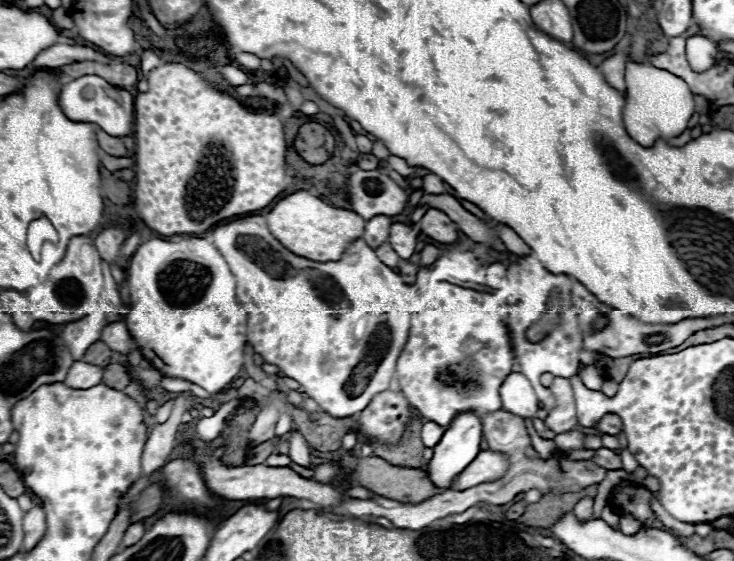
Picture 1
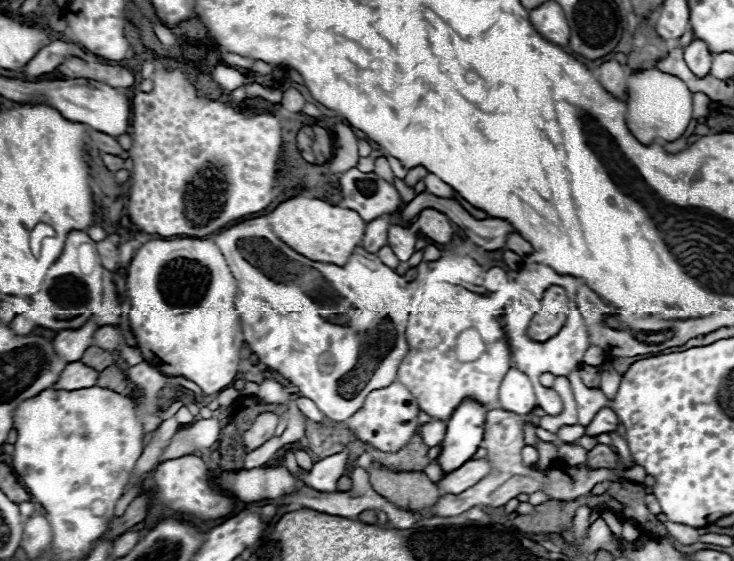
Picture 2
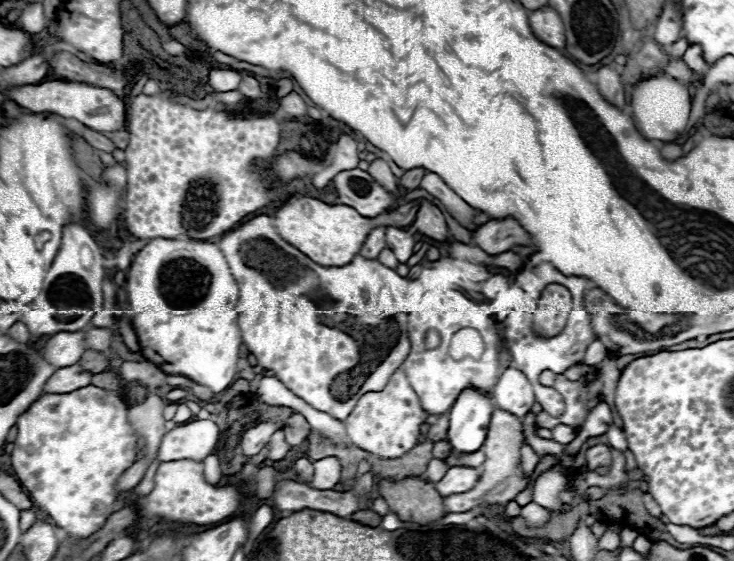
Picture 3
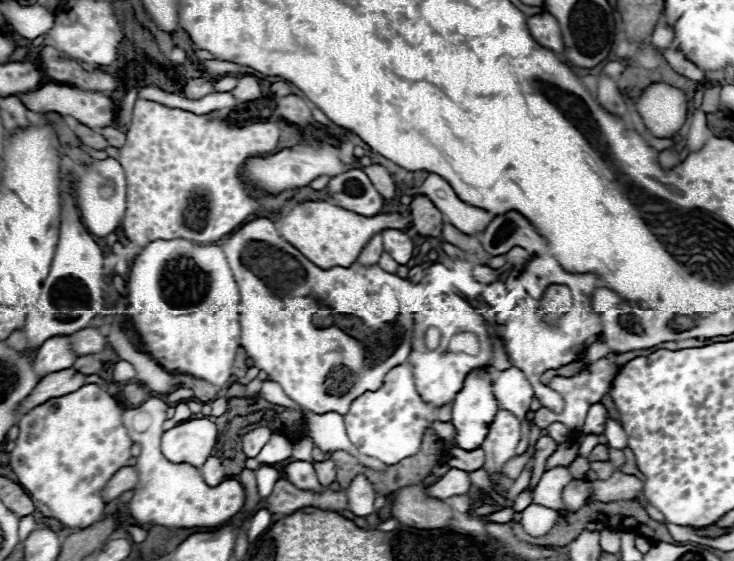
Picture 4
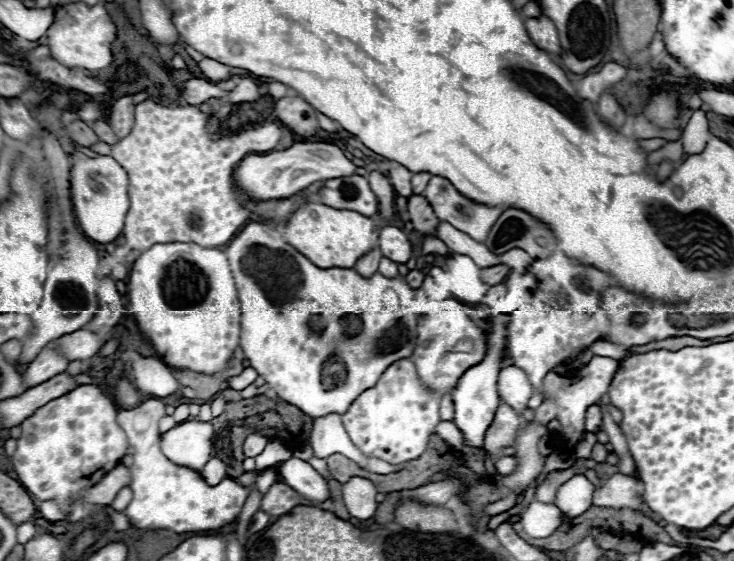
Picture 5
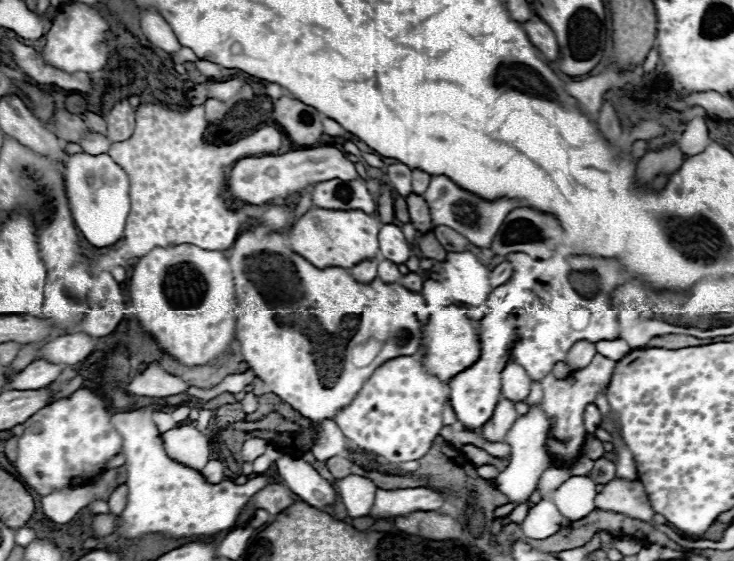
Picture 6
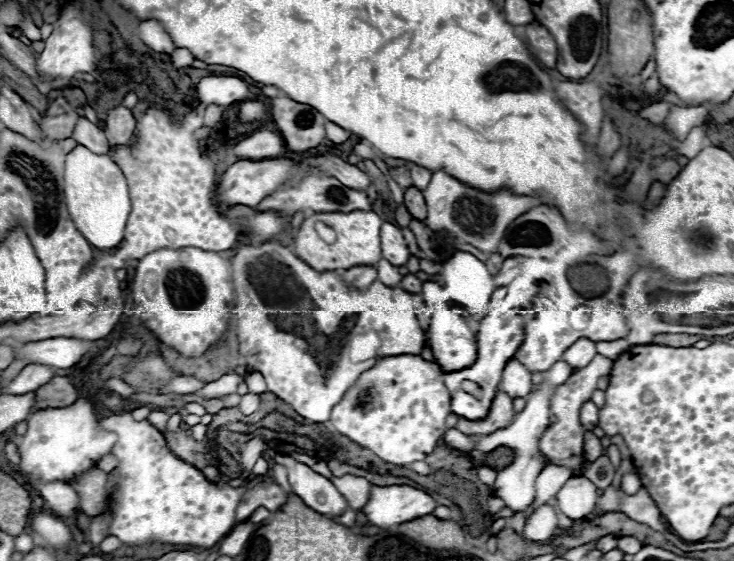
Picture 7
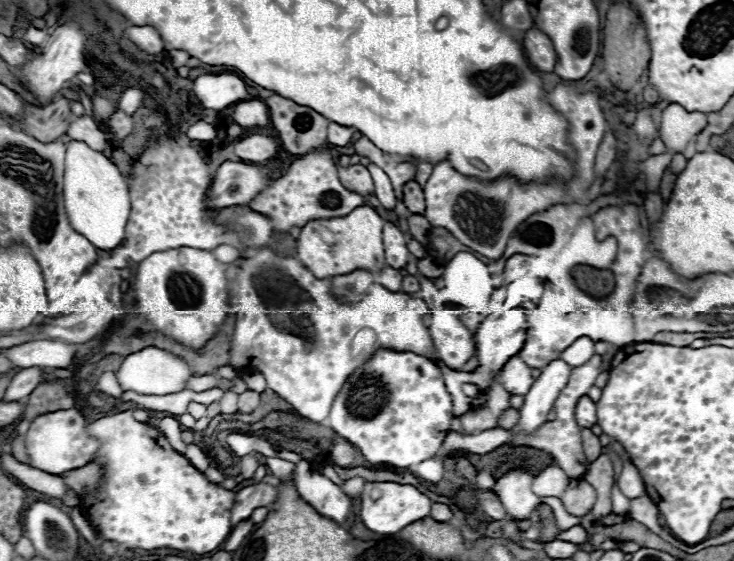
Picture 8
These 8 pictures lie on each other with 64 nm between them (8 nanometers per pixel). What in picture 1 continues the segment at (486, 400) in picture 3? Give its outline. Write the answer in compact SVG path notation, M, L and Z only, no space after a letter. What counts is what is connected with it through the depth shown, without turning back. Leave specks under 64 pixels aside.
M466 410L452 420L442 440L434 446L434 456L428 462L428 476L434 486L450 488L452 480L478 456L482 440L482 418Z

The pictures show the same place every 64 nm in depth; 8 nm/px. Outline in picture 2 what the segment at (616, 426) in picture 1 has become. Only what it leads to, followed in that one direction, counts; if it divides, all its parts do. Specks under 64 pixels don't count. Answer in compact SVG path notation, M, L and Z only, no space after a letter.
M604 408L604 410L600 410L600 412L592 418L592 422L586 426L584 436L598 436L598 434L604 434L604 432L614 432L616 426L618 426L618 416L616 416L612 410Z

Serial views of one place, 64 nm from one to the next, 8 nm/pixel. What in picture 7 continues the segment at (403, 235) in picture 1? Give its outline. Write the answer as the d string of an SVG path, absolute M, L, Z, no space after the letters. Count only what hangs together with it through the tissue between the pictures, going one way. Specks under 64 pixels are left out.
M384 222L382 230L380 230L380 238L382 238L384 260L388 260L392 266L404 266L410 258L410 252L404 242L402 230L390 222Z

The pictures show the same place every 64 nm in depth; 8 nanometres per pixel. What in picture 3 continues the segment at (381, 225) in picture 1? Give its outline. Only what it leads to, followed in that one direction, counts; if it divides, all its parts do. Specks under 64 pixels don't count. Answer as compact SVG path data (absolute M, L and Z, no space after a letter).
M380 226L380 228L374 228L374 230L368 234L368 238L366 238L366 242L364 242L362 250L360 250L360 256L362 256L362 258L374 260L374 258L378 258L380 250L386 248L386 242L384 242L384 230L386 230L386 228Z

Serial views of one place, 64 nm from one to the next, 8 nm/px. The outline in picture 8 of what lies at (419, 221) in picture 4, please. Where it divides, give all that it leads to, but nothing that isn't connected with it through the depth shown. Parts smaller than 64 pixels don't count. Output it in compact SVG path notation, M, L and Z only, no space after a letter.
M416 180L404 184L404 204L414 214L424 214L424 194L422 186Z

